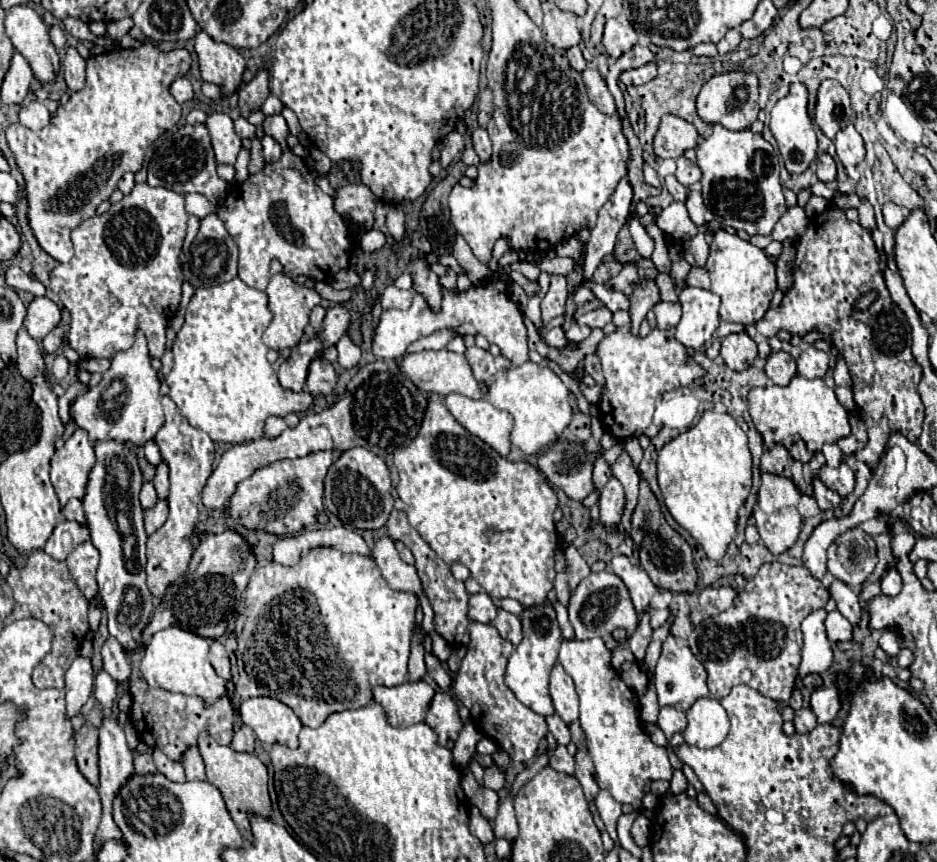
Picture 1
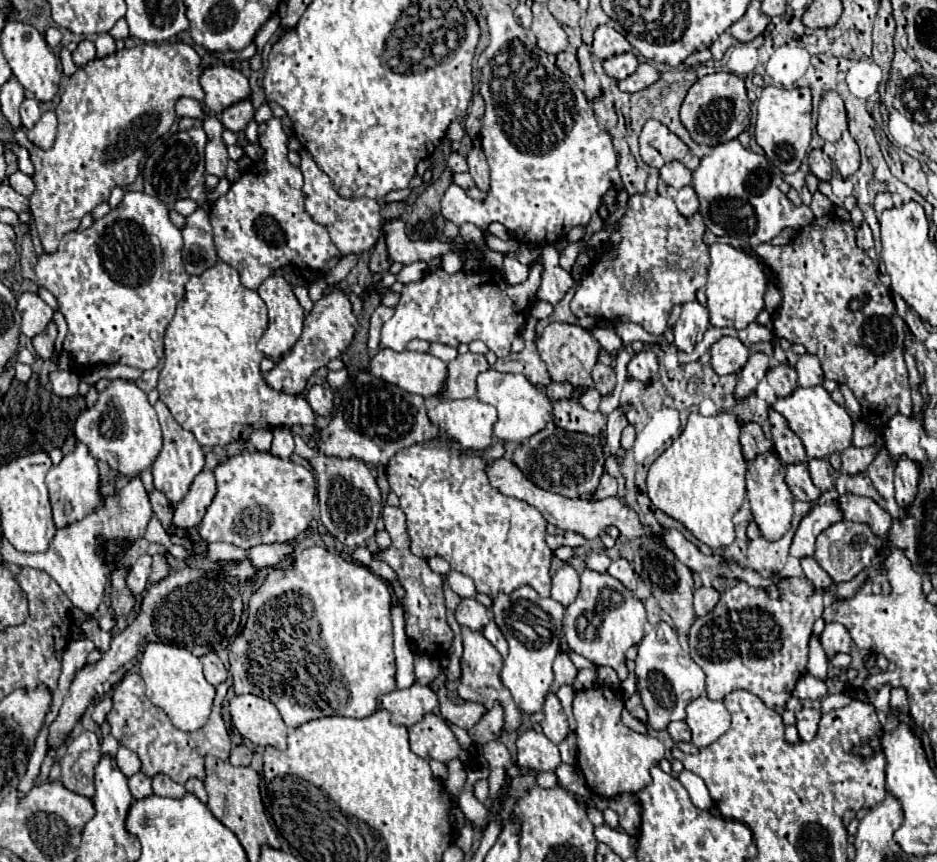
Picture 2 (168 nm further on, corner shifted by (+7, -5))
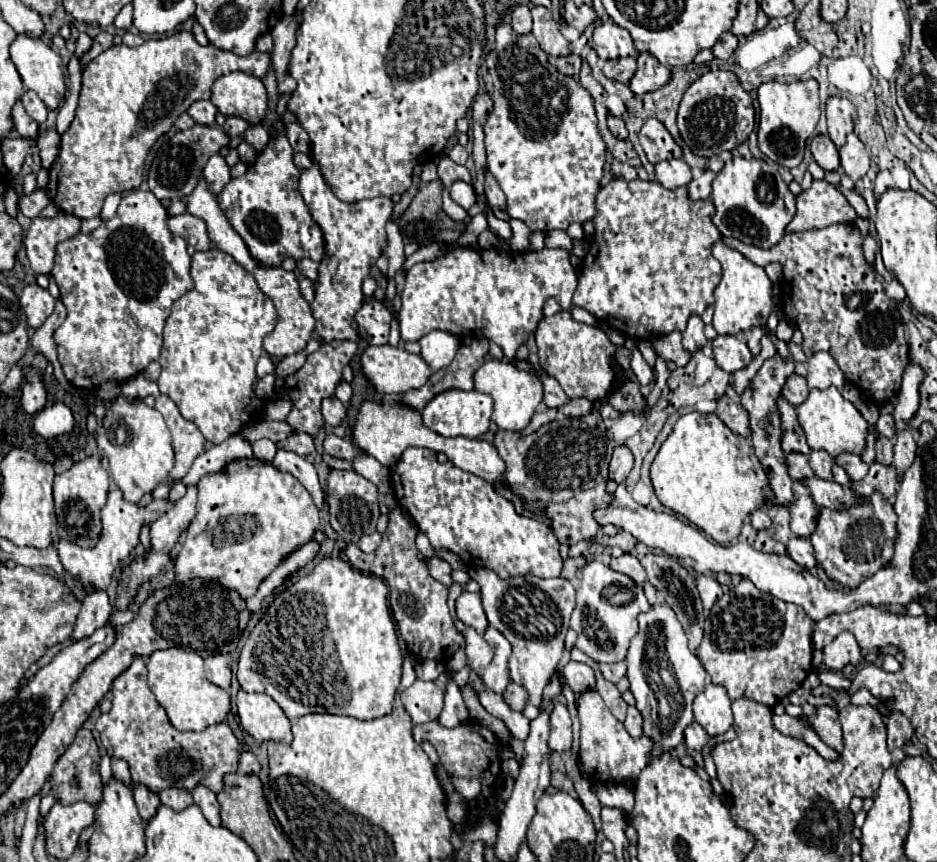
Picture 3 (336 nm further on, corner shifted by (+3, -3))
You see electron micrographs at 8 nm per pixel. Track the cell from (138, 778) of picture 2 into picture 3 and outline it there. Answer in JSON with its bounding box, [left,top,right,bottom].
[134,785,160,821]

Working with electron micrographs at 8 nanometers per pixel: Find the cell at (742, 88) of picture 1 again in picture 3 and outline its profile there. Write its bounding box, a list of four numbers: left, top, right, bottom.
[678,69,754,157]

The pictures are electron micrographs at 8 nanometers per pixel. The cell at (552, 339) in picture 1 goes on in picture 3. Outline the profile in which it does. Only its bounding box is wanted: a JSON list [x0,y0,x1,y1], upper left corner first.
[536,311,620,401]

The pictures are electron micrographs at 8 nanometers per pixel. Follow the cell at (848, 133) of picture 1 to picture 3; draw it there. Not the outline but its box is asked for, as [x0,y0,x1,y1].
[840,133,870,181]

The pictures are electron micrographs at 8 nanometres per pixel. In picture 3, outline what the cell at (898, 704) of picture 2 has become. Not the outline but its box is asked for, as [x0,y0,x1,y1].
[888,711,914,751]

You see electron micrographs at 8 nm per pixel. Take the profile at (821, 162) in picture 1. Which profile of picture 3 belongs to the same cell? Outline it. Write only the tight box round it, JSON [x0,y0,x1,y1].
[810,135,840,171]

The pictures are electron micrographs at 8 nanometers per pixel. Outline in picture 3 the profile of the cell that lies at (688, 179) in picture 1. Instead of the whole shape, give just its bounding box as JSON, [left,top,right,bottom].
[656,159,692,189]

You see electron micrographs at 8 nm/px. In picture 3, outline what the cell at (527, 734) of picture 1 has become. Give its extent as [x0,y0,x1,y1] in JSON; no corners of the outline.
[464,627,494,675]

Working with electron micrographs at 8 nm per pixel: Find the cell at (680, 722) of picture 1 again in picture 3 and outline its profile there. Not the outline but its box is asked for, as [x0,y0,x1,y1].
[684,721,710,751]

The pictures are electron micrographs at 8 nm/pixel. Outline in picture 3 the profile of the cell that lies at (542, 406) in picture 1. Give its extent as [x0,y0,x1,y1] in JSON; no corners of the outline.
[474,359,542,431]

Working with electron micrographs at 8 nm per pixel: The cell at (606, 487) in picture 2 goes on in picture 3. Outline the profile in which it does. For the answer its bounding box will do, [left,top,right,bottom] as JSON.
[610,445,634,483]

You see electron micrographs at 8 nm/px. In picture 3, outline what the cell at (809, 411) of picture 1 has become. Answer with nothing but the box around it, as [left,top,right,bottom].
[796,387,868,457]

